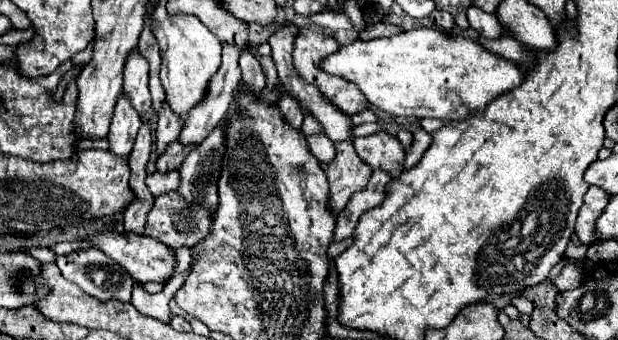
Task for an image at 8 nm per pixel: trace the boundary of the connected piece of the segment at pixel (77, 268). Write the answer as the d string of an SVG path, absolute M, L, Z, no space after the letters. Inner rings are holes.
M82 249L68 255L56 255L56 265L70 283L76 283L80 289L84 289L88 295L98 297L100 301L108 301L108 299L130 301L134 279L128 275L126 269L122 269L118 263L114 263L110 257L106 257L98 249Z

